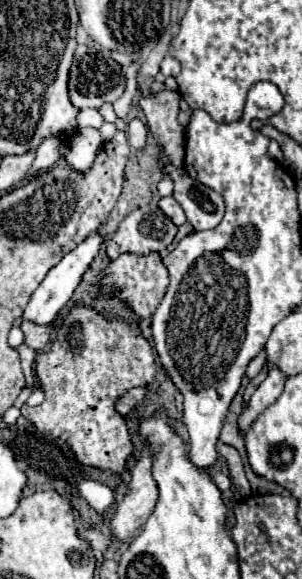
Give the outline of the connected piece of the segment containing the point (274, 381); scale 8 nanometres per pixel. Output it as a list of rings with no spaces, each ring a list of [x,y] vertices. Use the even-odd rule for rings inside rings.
[[[277,367],[269,369],[267,379],[257,387],[257,391],[253,393],[253,397],[249,399],[249,403],[243,407],[243,413],[239,417],[239,429],[245,433],[245,429],[255,421],[255,417],[267,409],[283,391],[285,387],[285,375],[281,375],[281,371],[277,371]]]

